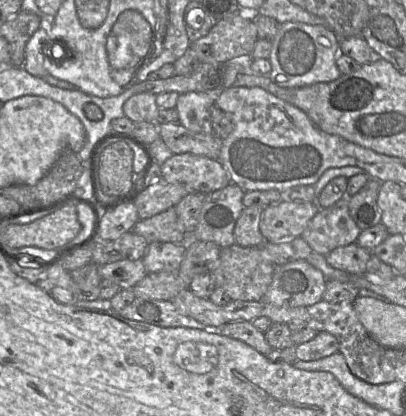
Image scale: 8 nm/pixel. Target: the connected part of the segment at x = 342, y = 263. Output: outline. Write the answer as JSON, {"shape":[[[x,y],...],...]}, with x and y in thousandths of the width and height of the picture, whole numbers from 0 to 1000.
{"shape":[[[865,584],[825,596],[800,620],[805,632],[825,647],[867,663],[892,663],[901,656],[911,615],[911,601],[887,594],[879,584]]]}

